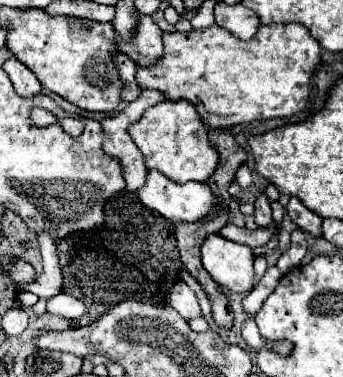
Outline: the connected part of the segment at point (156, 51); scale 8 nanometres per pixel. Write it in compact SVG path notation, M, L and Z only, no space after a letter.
M142 16L138 32L134 34L134 46L120 44L120 38L116 36L116 44L120 50L124 50L136 64L154 66L160 56L164 56L164 44L162 44L162 30L150 16Z

